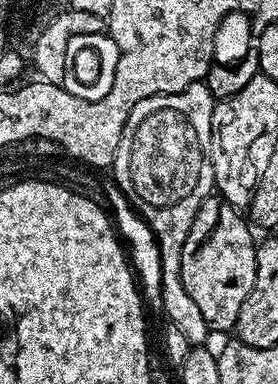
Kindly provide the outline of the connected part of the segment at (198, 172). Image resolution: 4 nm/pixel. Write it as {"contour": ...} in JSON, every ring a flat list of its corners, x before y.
{"contour":[[207,82,192,83,178,93,166,93,146,97,130,109,126,125,122,129,122,141,118,141,118,153,110,168,114,183,128,199,137,215,148,223,149,229,157,241,161,257,161,301,163,314,168,315,167,322,177,327,186,337,189,345,204,345,209,342,210,328,206,317,198,310,198,304,190,298,190,293,182,285,182,245,190,237,190,225,194,225,202,201,213,194,216,182,214,169,210,161,210,141,212,140,212,108,214,100]]}

